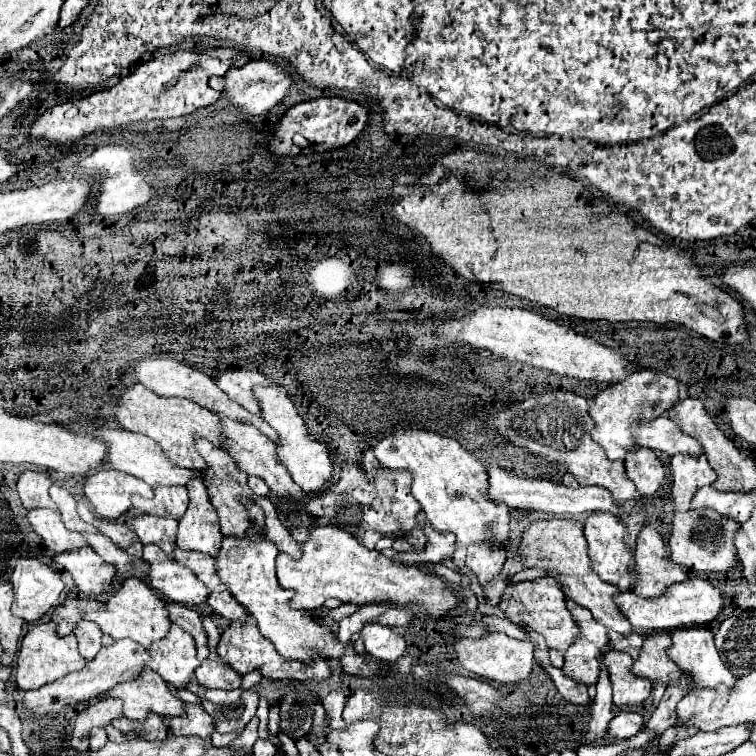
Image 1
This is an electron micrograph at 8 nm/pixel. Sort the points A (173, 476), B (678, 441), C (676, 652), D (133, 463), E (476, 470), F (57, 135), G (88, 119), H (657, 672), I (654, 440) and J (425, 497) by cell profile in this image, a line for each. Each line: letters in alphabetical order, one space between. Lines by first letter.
A D
B I
C
E J
F G
H

